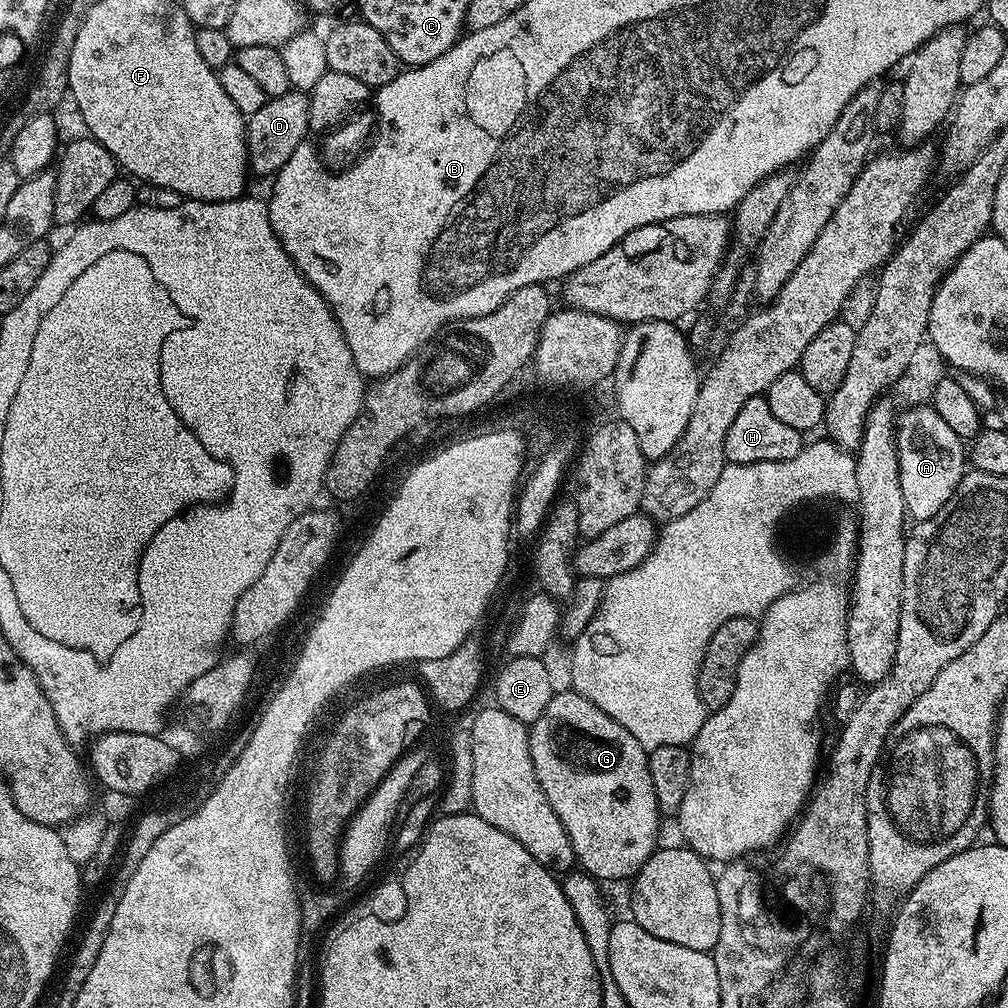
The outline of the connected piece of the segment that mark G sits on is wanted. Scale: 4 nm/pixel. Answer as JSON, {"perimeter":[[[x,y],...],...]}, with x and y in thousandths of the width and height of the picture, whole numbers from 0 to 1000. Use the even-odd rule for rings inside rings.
{"perimeter":[[[566,685],[551,688],[548,695],[542,700],[542,704],[538,704],[536,711],[526,719],[526,748],[530,756],[532,771],[538,780],[538,788],[542,788],[542,796],[546,796],[546,800],[550,800],[550,808],[554,808],[554,812],[565,831],[567,842],[571,848],[571,857],[584,869],[590,869],[596,875],[602,875],[602,873],[623,875],[631,870],[653,840],[651,828],[655,825],[655,813],[657,814],[653,792],[649,792],[649,776],[645,776],[643,746],[635,739],[633,732],[629,732],[629,728],[625,728],[625,724],[621,724],[613,716],[609,716],[609,712],[605,712],[605,708],[593,704],[593,700],[589,700],[589,696],[585,696],[576,687]]]}

